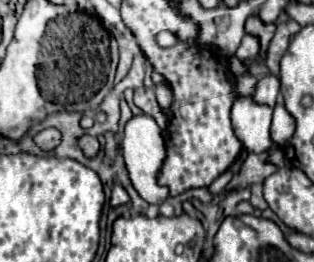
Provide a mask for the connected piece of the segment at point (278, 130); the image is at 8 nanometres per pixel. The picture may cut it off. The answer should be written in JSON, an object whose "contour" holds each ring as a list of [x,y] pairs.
{"contour":[[[280,98],[280,100],[276,102],[276,106],[274,106],[272,128],[270,128],[270,134],[272,134],[274,144],[278,144],[278,146],[286,144],[286,142],[292,138],[294,128],[296,128],[296,122],[294,122],[292,114],[284,108],[284,102],[282,102],[282,98]]]}

